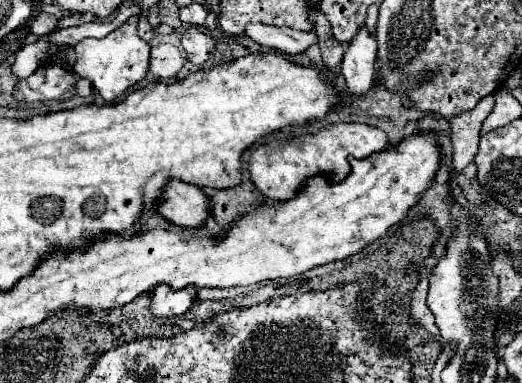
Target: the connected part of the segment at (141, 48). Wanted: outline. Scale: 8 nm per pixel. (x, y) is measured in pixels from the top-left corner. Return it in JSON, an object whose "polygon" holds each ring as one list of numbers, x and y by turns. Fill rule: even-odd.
{"polygon":[[131,16,123,26,107,34,105,38,85,38,75,46,75,72,93,82,93,88,103,96,105,102,117,100,127,88,147,76,151,44,137,34,139,16]]}

